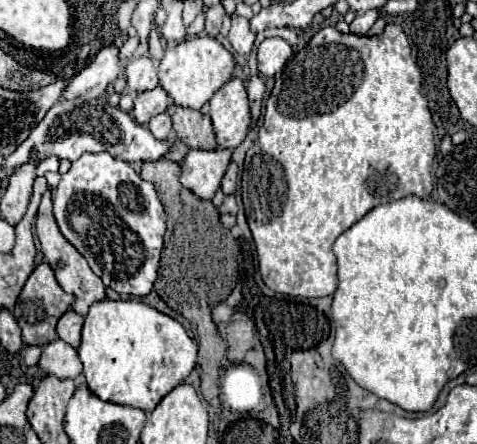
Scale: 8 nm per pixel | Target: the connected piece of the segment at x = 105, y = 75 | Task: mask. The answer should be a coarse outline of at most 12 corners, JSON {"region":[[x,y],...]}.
{"region":[[105,46],[63,98],[99,98],[121,74],[117,46]]}

